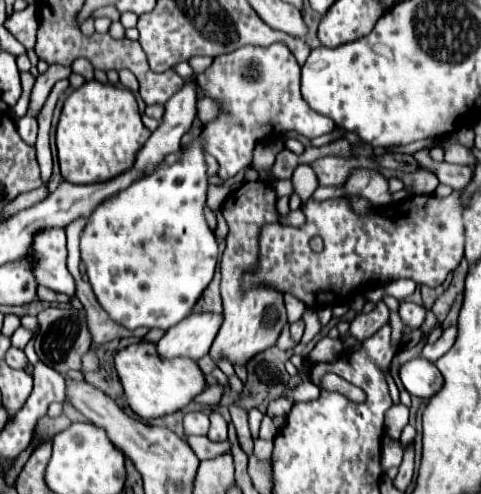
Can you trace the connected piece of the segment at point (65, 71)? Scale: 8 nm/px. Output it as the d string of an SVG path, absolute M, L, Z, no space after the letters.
M55 65L55 67L49 67L47 73L39 75L35 85L33 85L33 93L31 93L31 103L29 103L29 111L27 115L35 117L41 113L47 97L49 97L49 91L53 89L53 85L59 81L59 79L67 79L71 73L69 67L61 67L61 65Z

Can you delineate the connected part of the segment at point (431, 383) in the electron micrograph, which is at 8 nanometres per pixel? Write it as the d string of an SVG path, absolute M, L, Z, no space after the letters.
M417 357L405 363L401 367L401 381L411 395L421 399L433 397L443 387L441 373L437 371L435 363L427 361L425 357Z

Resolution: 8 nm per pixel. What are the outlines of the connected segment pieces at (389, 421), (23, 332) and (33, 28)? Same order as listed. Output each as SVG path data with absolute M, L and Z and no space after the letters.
M393 403L391 409L385 413L385 427L387 427L387 435L393 439L399 439L401 429L407 425L409 421L409 409L401 403Z
M20 326L10 338L11 345L24 350L26 344L32 338L31 331L25 329L23 326Z
M27 5L27 9L13 13L11 17L7 17L5 21L5 29L25 47L25 49L33 49L35 47L35 33L39 27L37 21L37 7L35 5Z

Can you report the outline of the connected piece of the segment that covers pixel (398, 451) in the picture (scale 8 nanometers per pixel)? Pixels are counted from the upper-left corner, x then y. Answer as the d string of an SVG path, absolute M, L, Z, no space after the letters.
M399 441L385 443L383 445L383 471L387 471L389 467L399 467L401 457L403 457L403 449L401 449Z

